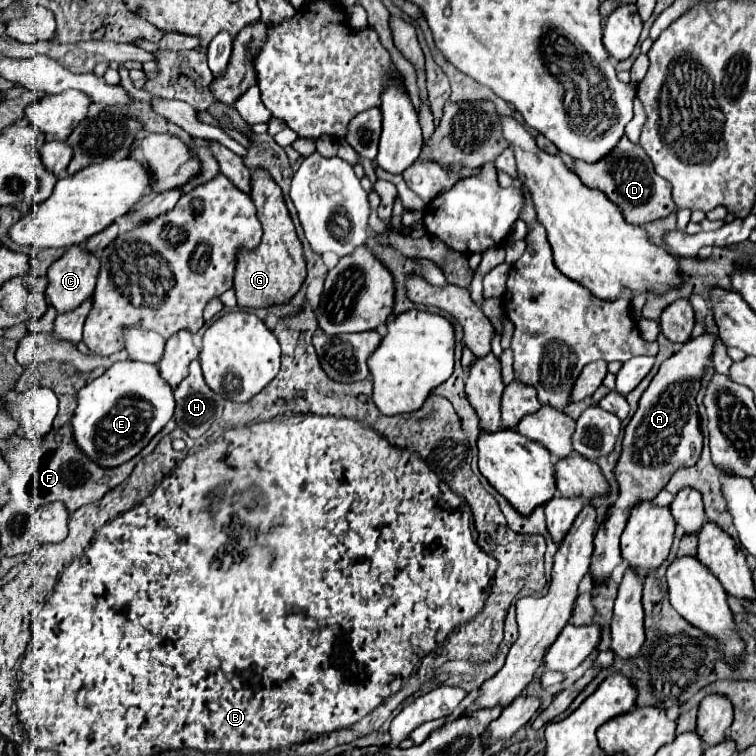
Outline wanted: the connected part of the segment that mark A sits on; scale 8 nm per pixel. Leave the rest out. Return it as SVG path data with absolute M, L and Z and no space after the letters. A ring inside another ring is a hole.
M708 332L684 342L674 356L662 362L658 374L652 378L650 386L642 394L638 410L626 426L622 454L616 464L616 480L620 484L620 496L594 536L590 572L596 580L608 578L612 570L618 564L622 564L620 534L624 532L624 522L628 522L628 514L632 506L656 498L676 470L694 466L698 462L702 454L704 436L700 432L696 394L700 390L700 382L710 364L712 354L714 354L714 336ZM652 452L656 452L656 466Z

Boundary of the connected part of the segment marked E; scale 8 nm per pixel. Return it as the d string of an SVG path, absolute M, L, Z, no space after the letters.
M116 362L100 378L76 394L76 410L70 418L72 436L80 452L104 468L116 468L134 458L166 422L174 416L174 396L160 378L158 366L144 362Z

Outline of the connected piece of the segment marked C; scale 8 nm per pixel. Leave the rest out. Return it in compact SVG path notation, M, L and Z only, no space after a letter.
M72 246L66 254L48 268L46 300L58 312L66 314L92 298L100 262L80 246Z

